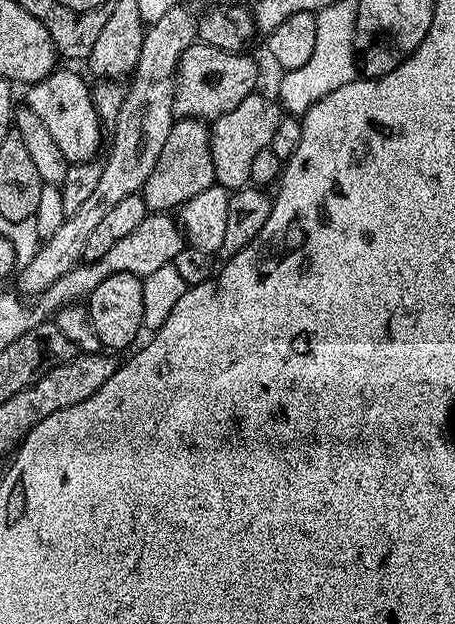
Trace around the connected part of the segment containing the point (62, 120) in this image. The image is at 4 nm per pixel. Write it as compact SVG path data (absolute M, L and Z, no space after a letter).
M56 69L40 83L30 84L26 88L26 106L37 115L40 121L49 129L53 141L61 145L61 153L65 153L68 164L86 163L96 158L99 151L99 142L104 142L105 131L101 126L101 120L95 102L91 96L92 88L75 71L62 71Z

